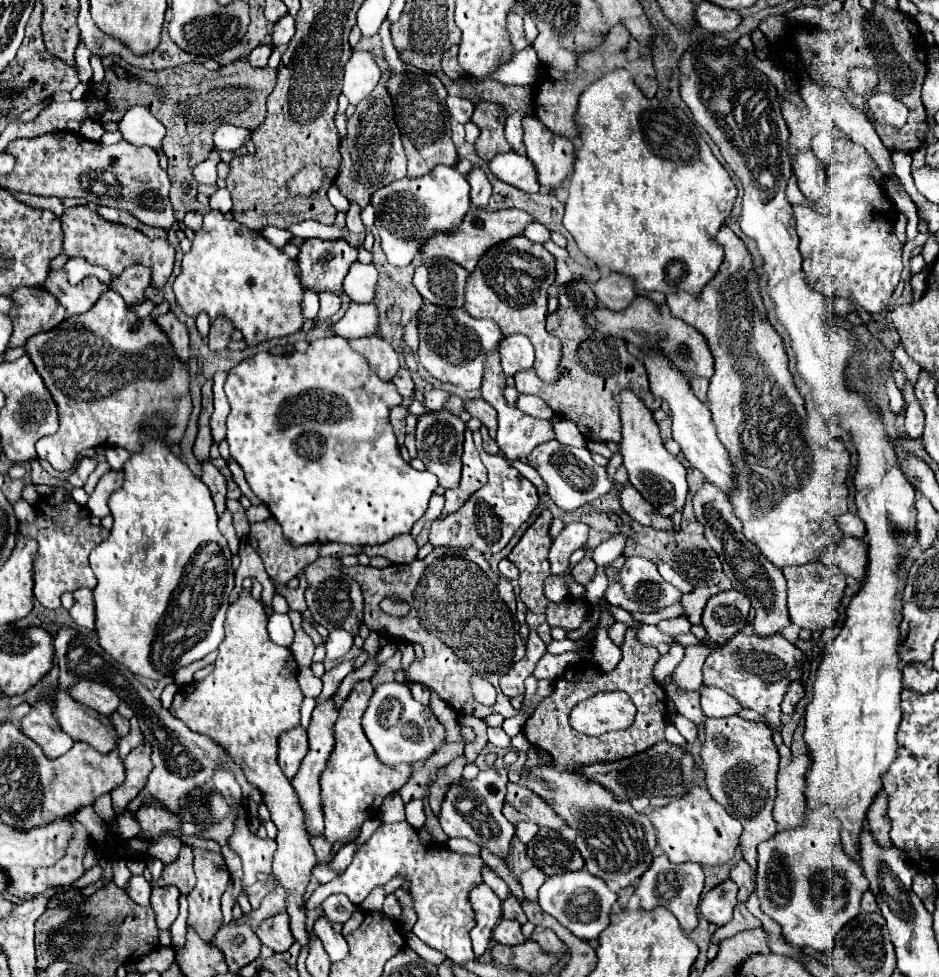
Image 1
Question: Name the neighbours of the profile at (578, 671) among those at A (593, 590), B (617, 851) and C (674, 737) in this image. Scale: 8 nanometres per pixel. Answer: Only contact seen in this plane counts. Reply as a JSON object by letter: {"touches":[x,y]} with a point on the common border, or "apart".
{"A":"apart","B":{"touches":[563,767]},"C":{"touches":[663,732]}}

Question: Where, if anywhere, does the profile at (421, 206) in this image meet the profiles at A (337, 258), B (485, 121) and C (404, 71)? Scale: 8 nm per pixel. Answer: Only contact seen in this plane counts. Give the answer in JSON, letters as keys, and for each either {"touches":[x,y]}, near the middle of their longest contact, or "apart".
{"A":"apart","B":"apart","C":{"touches":[431,170]}}

